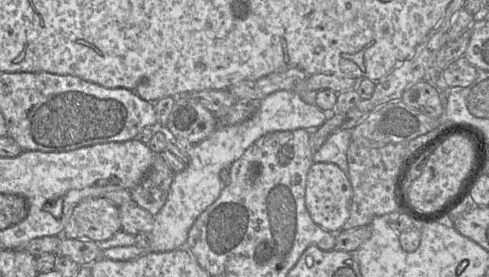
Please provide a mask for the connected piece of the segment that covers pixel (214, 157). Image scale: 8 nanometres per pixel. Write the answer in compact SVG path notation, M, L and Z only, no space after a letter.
M277 91L257 103L257 110L250 118L236 125L219 126L213 134L194 145L189 151L187 167L175 173L167 200L154 216L155 227L150 233L151 243L148 248L137 246L134 235L119 231L110 239L97 243L103 251L102 257L114 261L130 261L150 253L167 252L184 247L194 222L220 196L223 189L219 177L221 170L229 168L264 135L296 129L315 130L328 119L330 113L321 110L316 104L304 102L301 96L293 91Z

